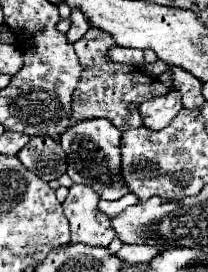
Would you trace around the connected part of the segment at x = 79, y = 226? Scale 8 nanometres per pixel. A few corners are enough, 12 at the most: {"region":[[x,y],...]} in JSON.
{"region":[[72,185],[64,201],[70,243],[108,247],[116,237],[98,193]]}

